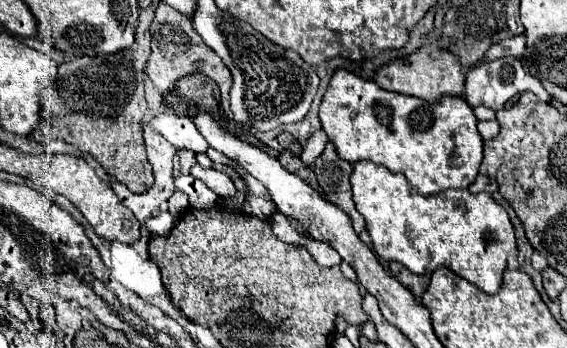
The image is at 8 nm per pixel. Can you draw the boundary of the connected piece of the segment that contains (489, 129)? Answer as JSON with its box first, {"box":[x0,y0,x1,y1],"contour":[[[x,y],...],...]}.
{"box":[477,119,499,139],"contour":[[[493,119],[493,121],[479,121],[477,123],[477,129],[479,129],[479,135],[483,139],[491,139],[499,133],[499,123]]]}

